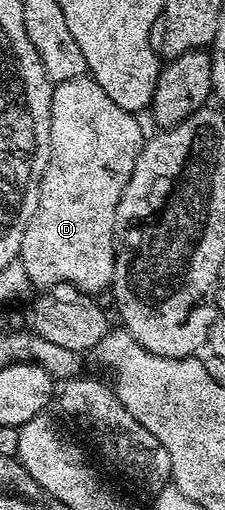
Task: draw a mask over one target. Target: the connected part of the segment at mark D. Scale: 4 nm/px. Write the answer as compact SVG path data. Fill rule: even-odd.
M86 74L79 78L71 78L70 80L60 81L53 88L53 97L51 98L51 134L49 135L49 161L45 167L45 172L41 176L41 185L39 186L39 202L35 214L31 218L31 222L27 226L27 230L23 234L23 242L21 243L21 254L19 263L25 271L25 279L30 285L33 284L37 290L49 290L52 284L74 284L74 289L80 290L85 294L97 294L93 292L101 292L110 287L113 283L113 268L117 264L117 253L119 244L113 241L115 237L115 229L117 226L117 207L121 201L123 190L127 186L127 182L131 178L131 174L135 170L135 162L141 153L143 143L143 135L141 136L141 124L136 115L127 110L123 110L119 106L115 106L115 102L111 102L111 98L107 98L107 90L103 90L103 86L99 86L99 82L93 80L92 75Z

